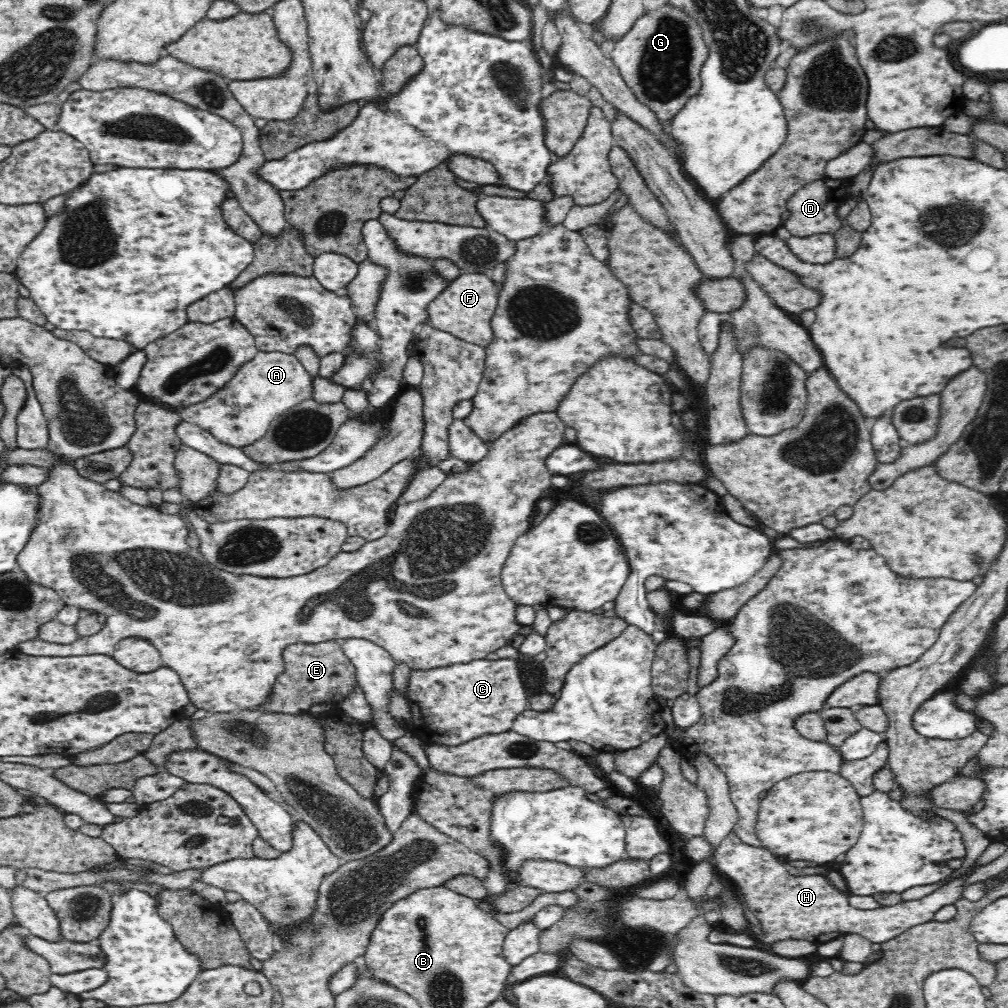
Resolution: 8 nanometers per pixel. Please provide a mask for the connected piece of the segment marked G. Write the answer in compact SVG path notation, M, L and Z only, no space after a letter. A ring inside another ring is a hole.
M670 3L656 10L646 11L632 28L623 34L616 42L611 52L611 59L618 68L622 79L632 90L639 102L648 106L661 122L668 123L688 103L688 100L698 94L702 82L700 68L708 58L708 45L704 44L702 29L694 17Z

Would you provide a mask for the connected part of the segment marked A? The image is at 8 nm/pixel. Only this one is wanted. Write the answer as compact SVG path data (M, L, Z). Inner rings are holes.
M258 351L251 361L238 367L237 373L202 402L178 409L184 421L198 425L221 443L244 448L259 441L271 422L286 410L311 397L313 376L295 354Z

